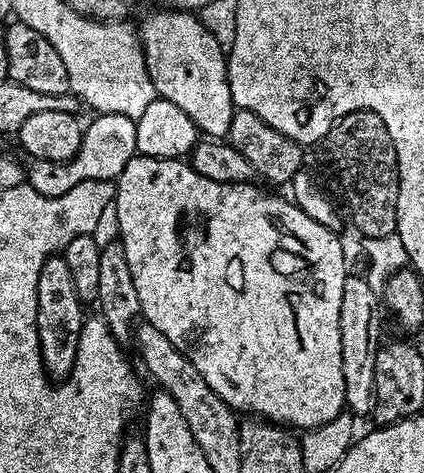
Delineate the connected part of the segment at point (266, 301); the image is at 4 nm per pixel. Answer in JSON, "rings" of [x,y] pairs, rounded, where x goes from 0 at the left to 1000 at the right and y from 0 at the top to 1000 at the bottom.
{"rings":[[[318,328],[302,345],[302,353],[292,353],[292,362],[274,376],[269,427],[274,429],[274,446],[281,448],[281,503],[292,522],[292,539],[302,539],[302,567],[311,571],[311,598],[321,598],[321,624],[330,624],[333,668],[340,672],[342,685],[368,691],[368,700],[377,700],[377,708],[387,708],[387,717],[396,717],[396,725],[406,725],[406,734],[415,734],[415,742],[432,746],[443,759],[443,767],[453,767],[453,776],[462,776],[462,784],[472,784],[481,810],[491,810],[491,818],[500,818],[500,827],[509,827],[509,835],[519,835],[519,844],[528,844],[528,852],[538,852],[545,865],[571,877],[597,875],[601,884],[642,890],[649,899],[691,903],[703,911],[729,911],[792,886],[792,877],[802,877],[816,865],[811,784],[802,759],[802,630],[811,626],[811,598],[821,584],[816,535],[807,529],[807,510],[797,503],[800,495],[790,486],[764,480],[755,471],[745,471],[745,463],[717,455],[717,446],[708,436],[696,433],[691,423],[675,419],[672,425],[670,419],[653,416],[646,408],[625,408],[623,402],[606,400],[604,393],[606,389],[599,387],[550,391],[547,387],[509,387],[500,378],[481,378],[481,370],[462,370],[453,351],[429,336],[377,340],[368,332]]]}

